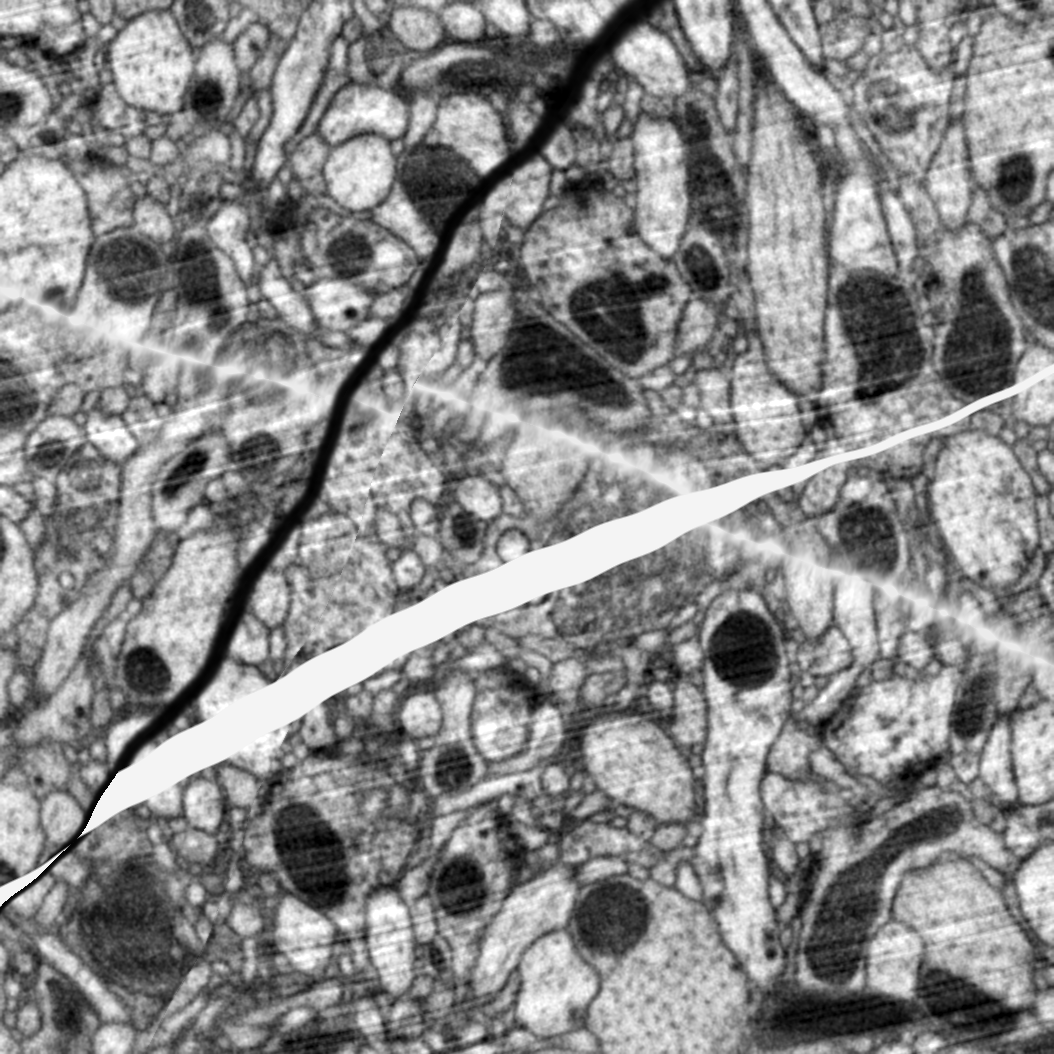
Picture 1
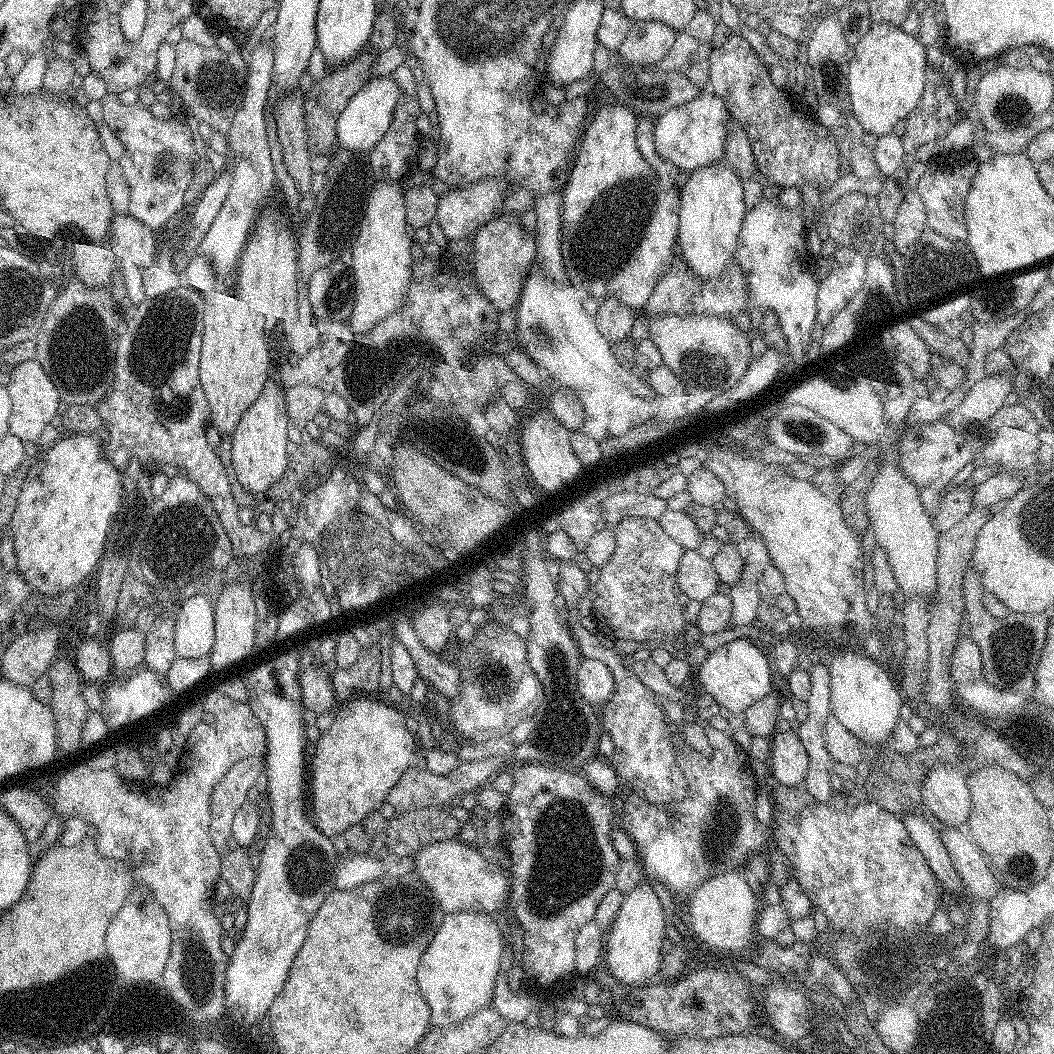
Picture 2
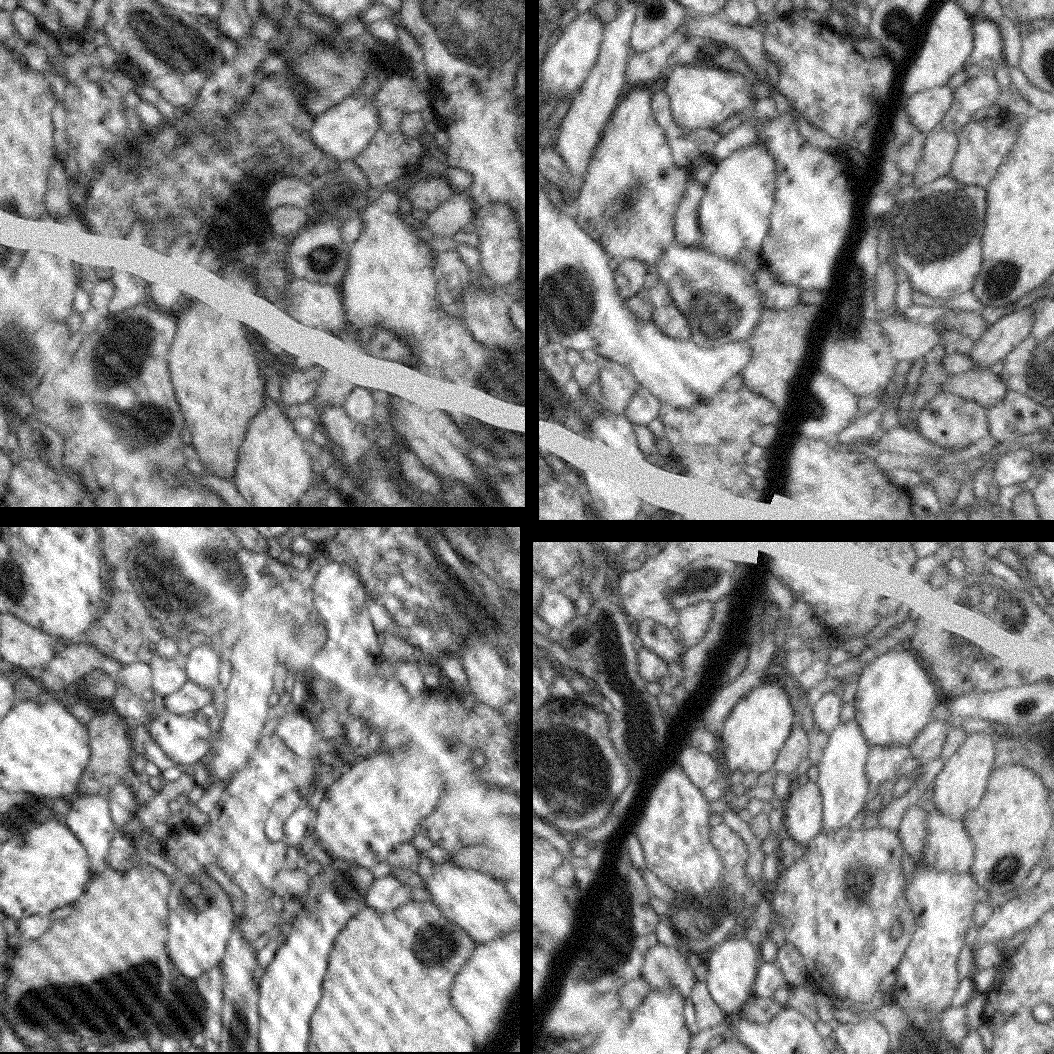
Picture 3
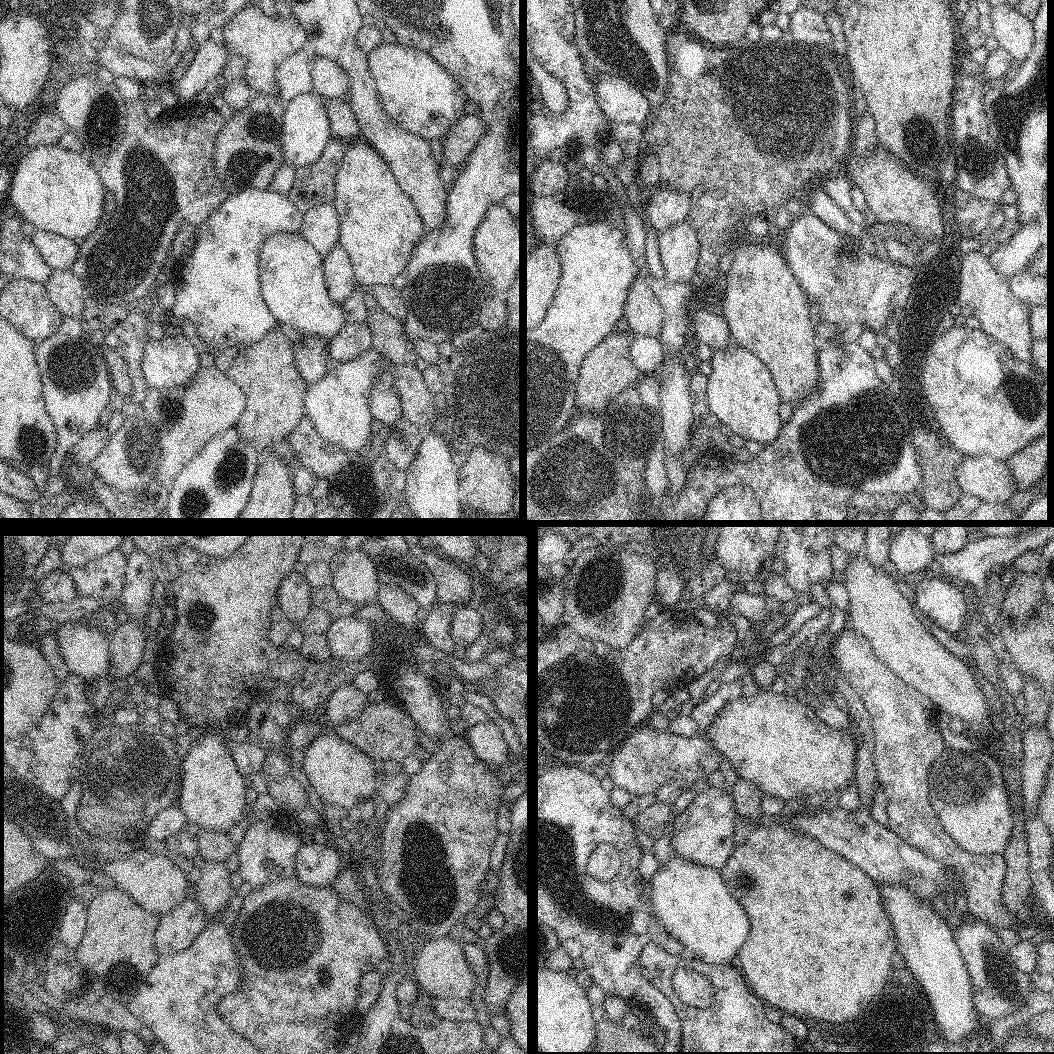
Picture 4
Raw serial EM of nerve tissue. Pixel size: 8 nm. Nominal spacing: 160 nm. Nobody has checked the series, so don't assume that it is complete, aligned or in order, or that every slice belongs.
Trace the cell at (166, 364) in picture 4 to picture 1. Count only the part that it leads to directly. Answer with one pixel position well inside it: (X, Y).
(229, 229)

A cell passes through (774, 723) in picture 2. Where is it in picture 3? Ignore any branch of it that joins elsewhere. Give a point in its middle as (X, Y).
(795, 749)

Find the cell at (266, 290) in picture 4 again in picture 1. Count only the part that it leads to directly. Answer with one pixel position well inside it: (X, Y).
(357, 173)

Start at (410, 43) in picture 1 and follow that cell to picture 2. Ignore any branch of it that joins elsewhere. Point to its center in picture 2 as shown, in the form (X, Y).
(647, 43)

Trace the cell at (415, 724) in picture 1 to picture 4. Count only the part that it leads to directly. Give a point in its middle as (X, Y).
(486, 741)

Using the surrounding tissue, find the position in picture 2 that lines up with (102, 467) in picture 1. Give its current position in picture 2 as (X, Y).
(931, 449)

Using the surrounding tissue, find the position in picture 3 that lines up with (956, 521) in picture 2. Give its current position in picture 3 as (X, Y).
(1001, 495)

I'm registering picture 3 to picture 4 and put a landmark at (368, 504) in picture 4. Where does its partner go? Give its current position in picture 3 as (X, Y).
(703, 475)

